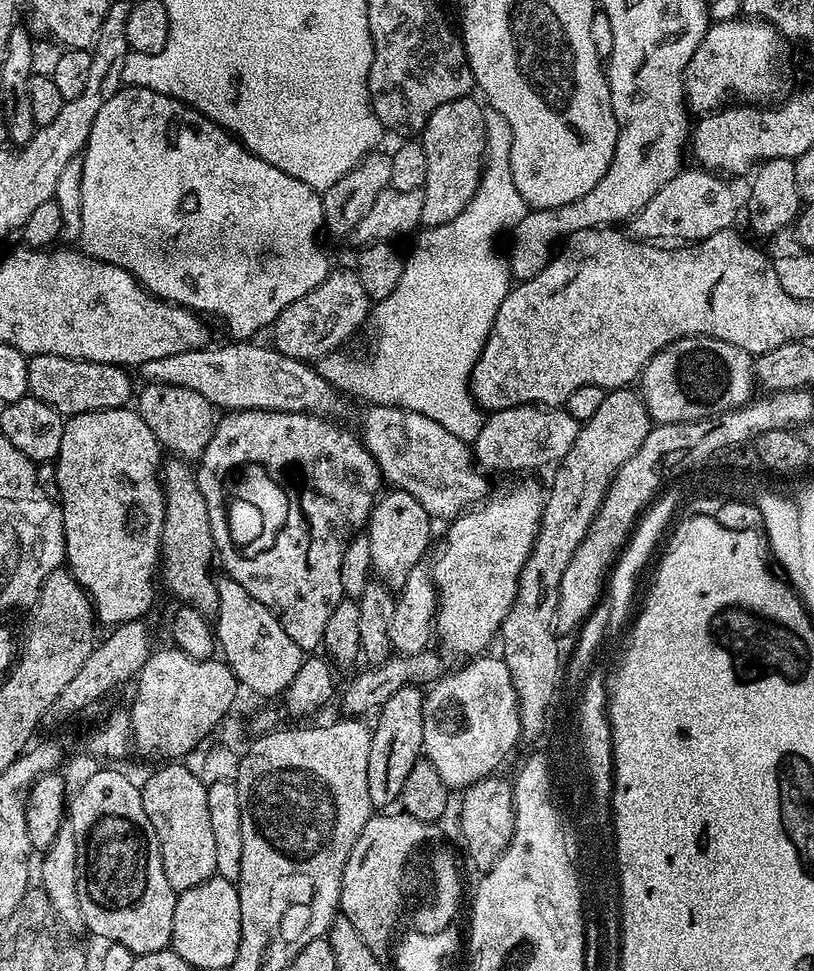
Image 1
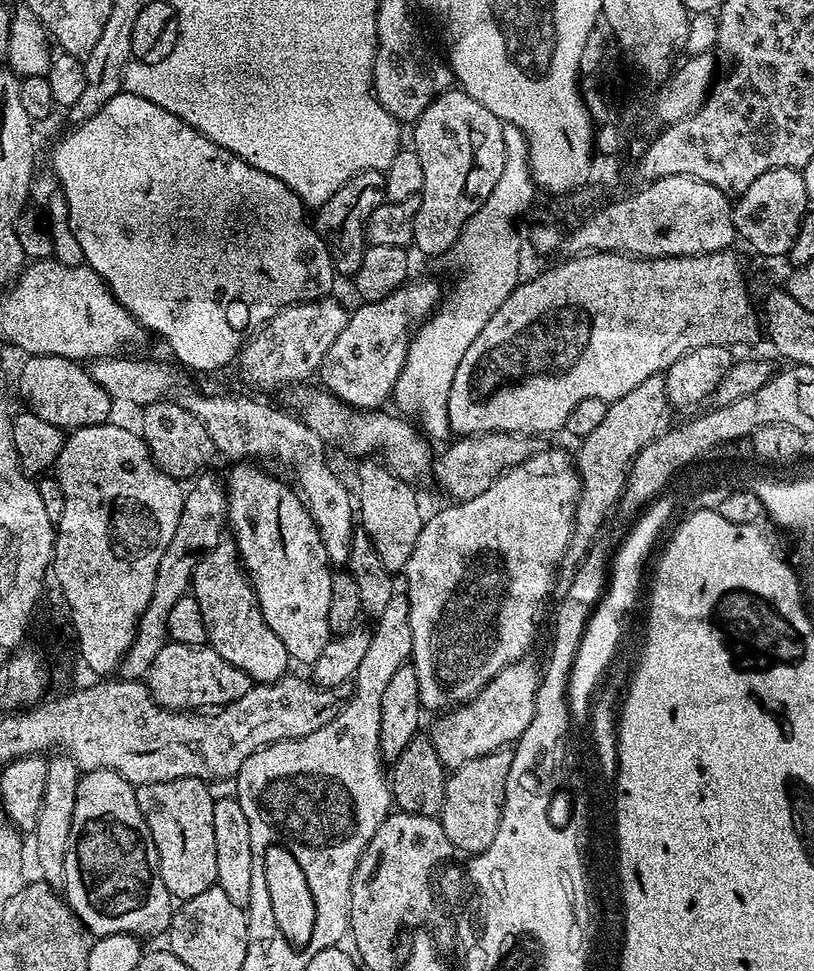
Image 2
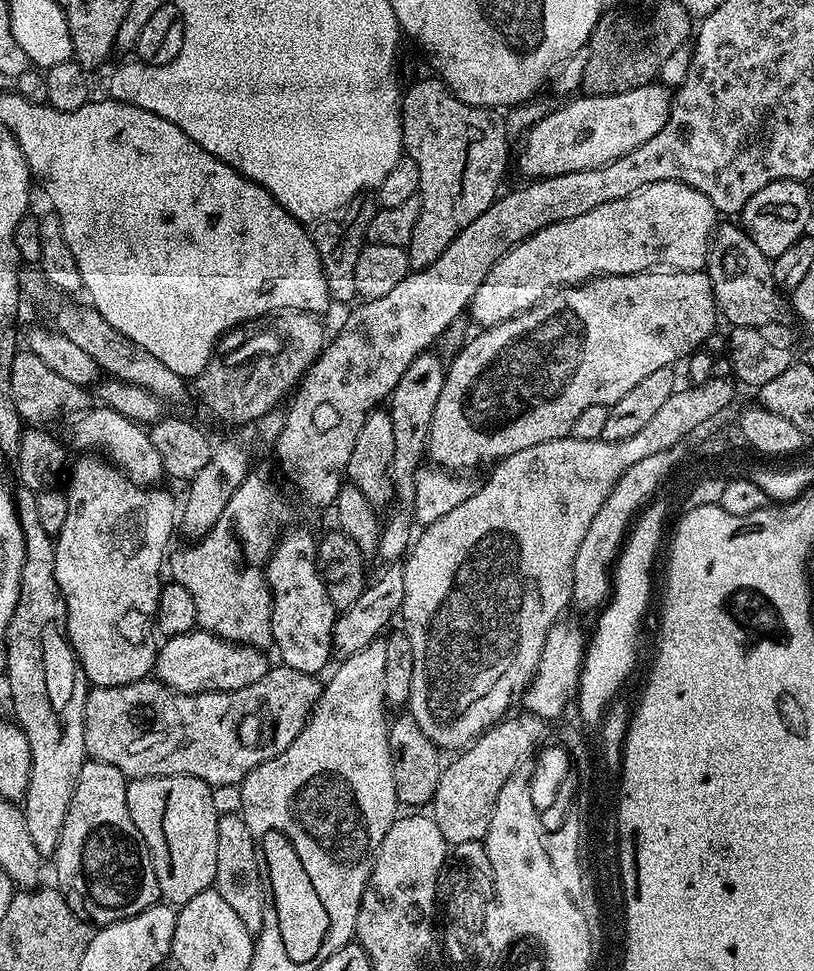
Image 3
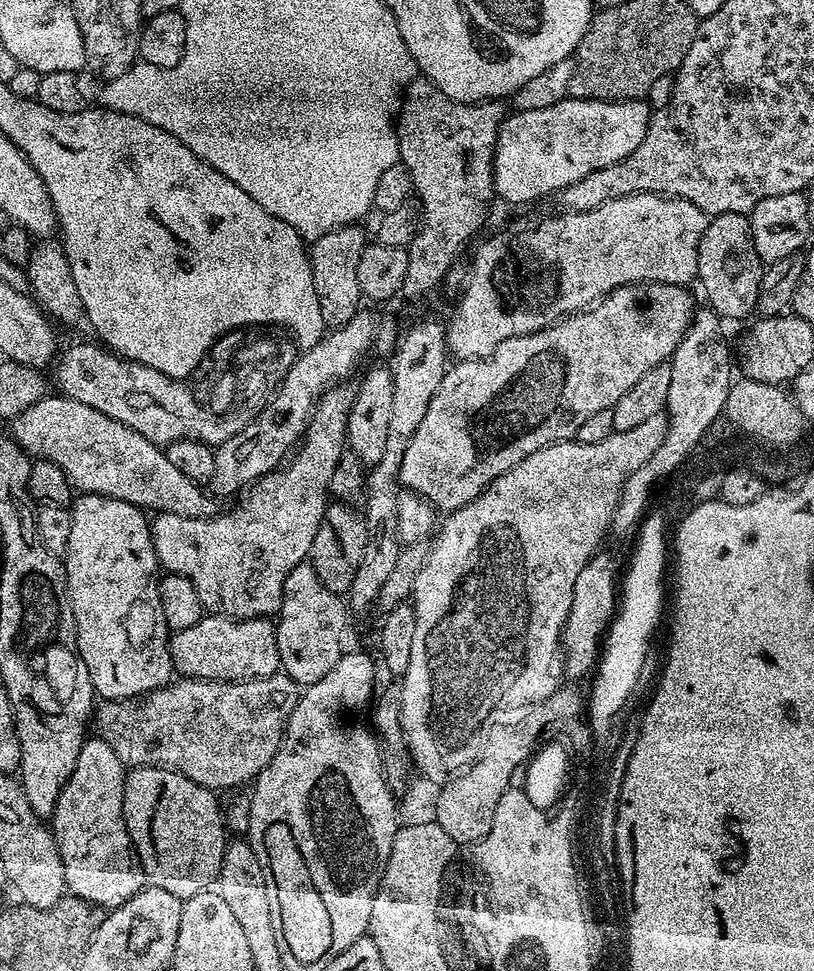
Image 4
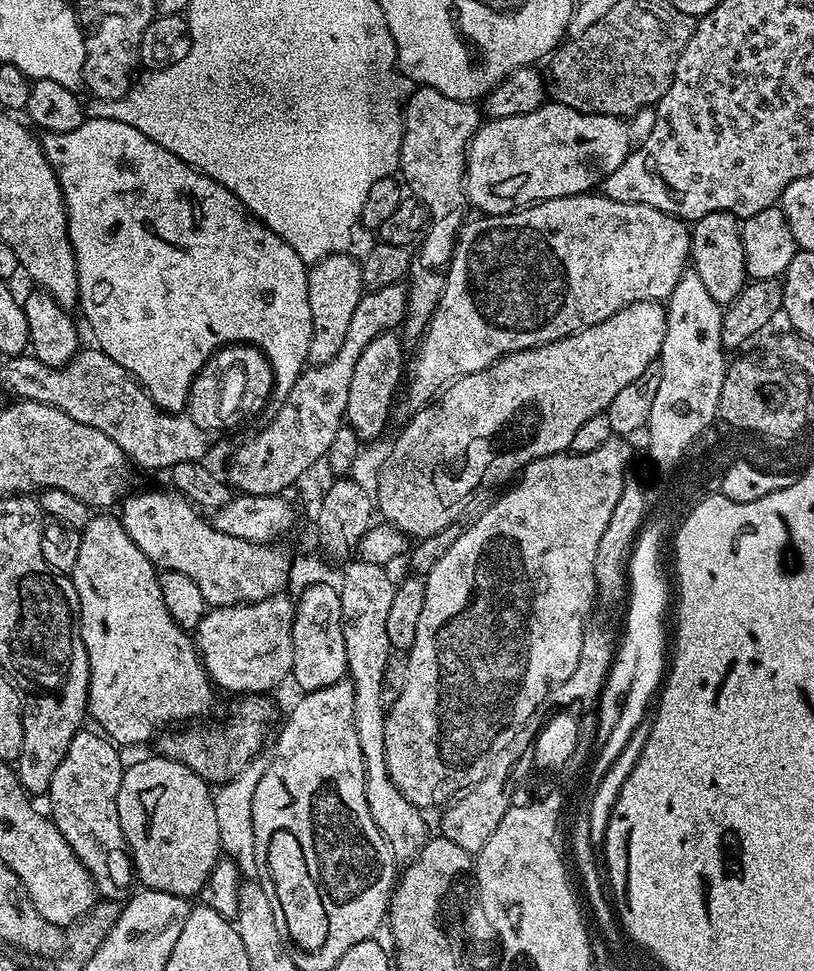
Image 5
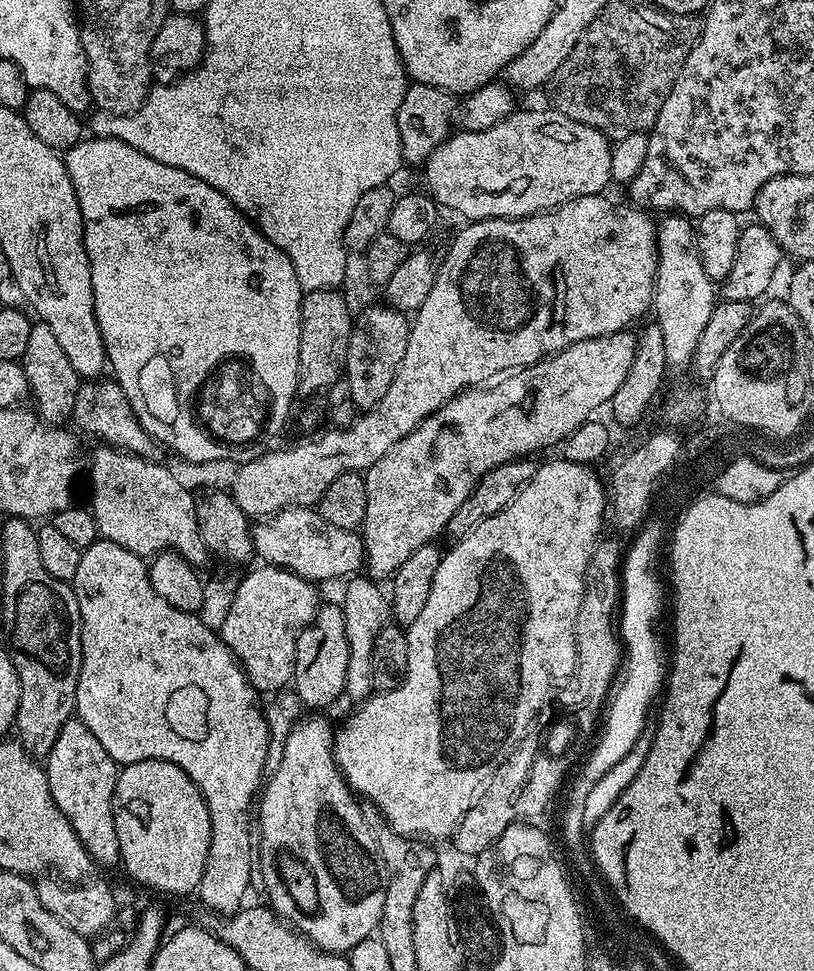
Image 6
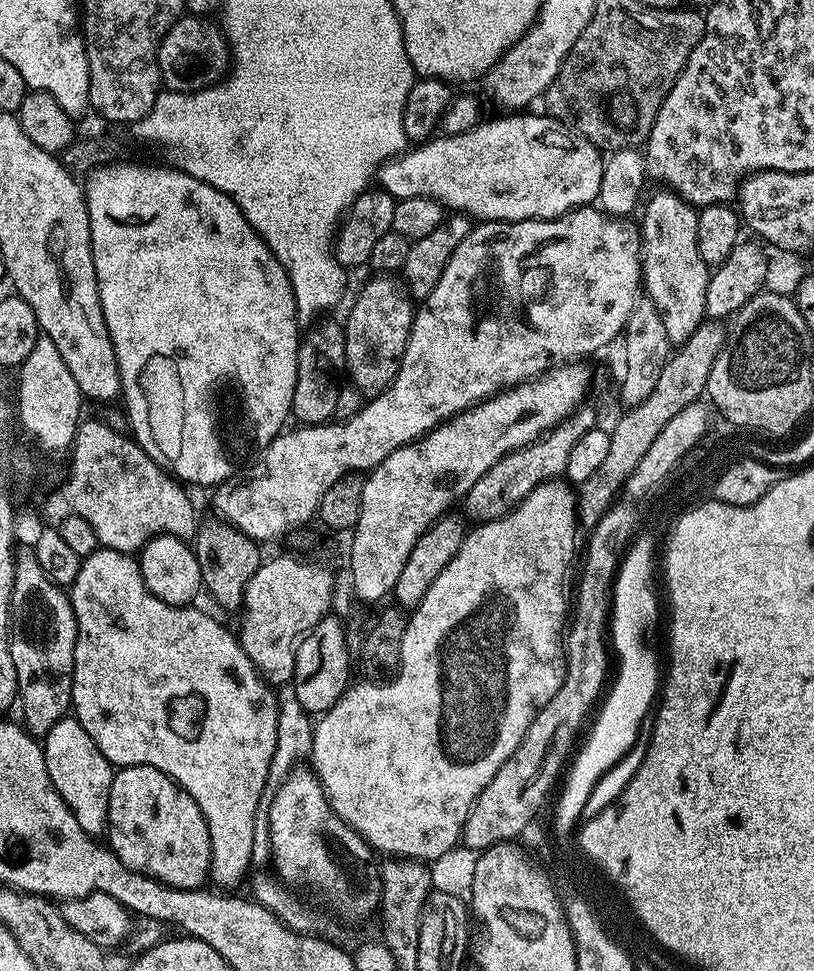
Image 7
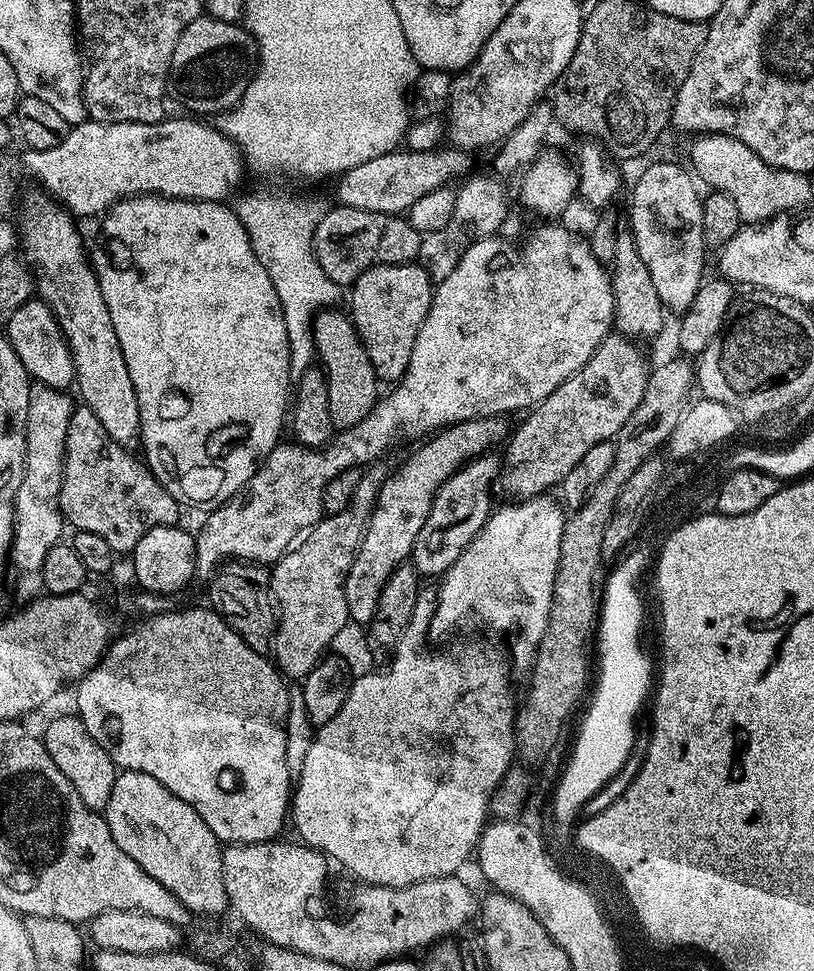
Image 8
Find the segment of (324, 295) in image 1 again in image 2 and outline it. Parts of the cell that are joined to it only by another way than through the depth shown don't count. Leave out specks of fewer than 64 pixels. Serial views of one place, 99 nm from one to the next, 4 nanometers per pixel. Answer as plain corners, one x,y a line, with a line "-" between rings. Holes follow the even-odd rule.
332,299
305,300
302,304
291,304
289,308
274,314
274,318
270,318
267,324
256,329
251,339
240,349
238,357
240,372
245,380
258,388
276,388
279,384
292,386
299,382
311,381
320,371
320,363
326,350
334,346
334,338
342,334
342,326
346,326
350,315
349,309
344,309
338,301

